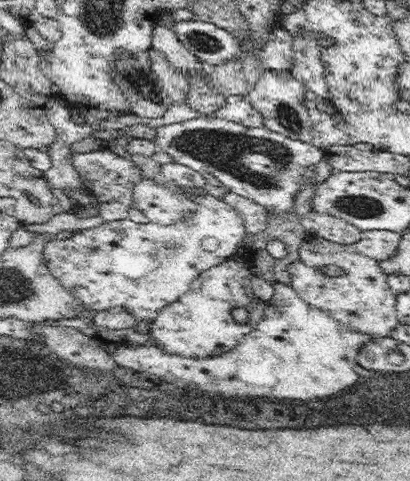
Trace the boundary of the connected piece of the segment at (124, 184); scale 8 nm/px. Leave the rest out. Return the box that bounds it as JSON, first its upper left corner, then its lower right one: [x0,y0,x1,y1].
[74,149,145,221]

